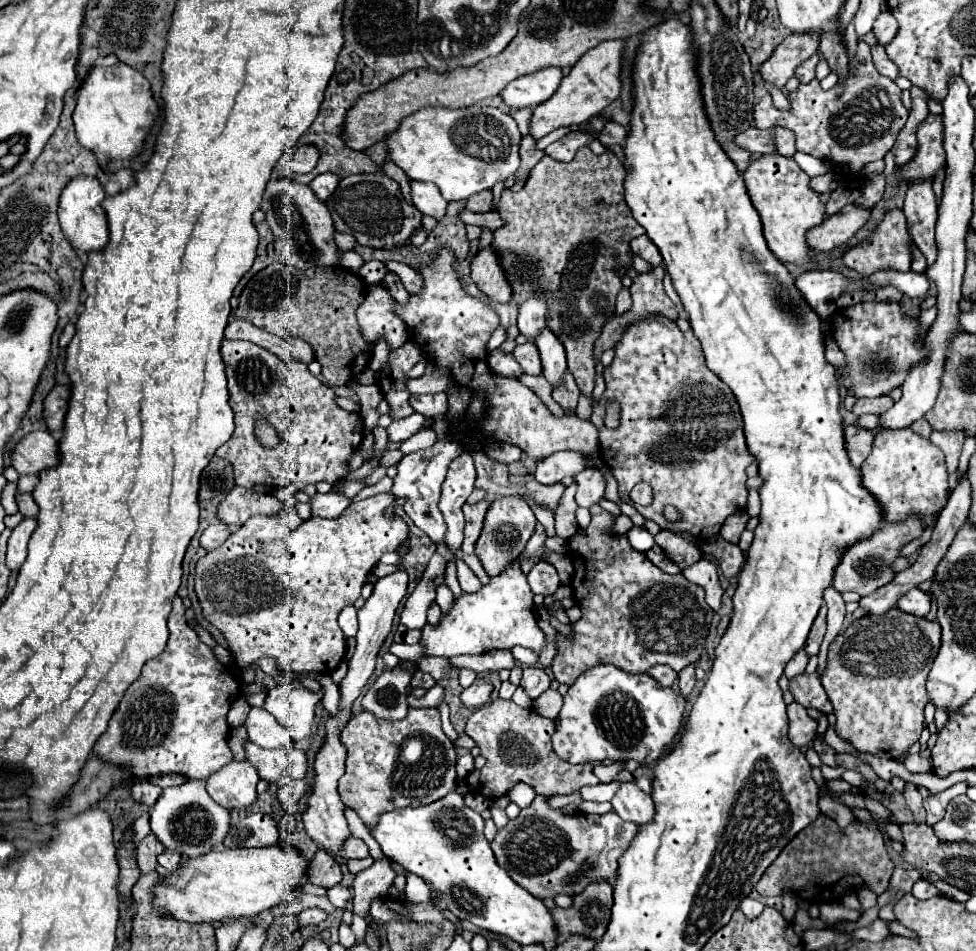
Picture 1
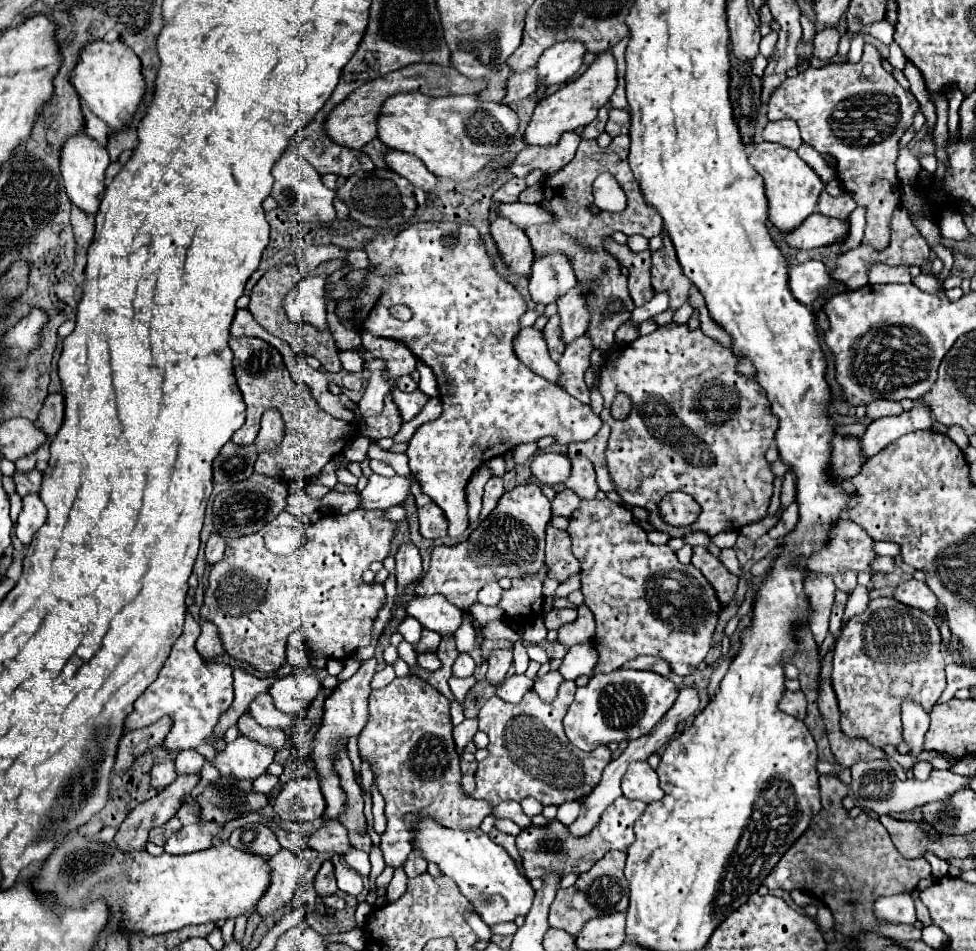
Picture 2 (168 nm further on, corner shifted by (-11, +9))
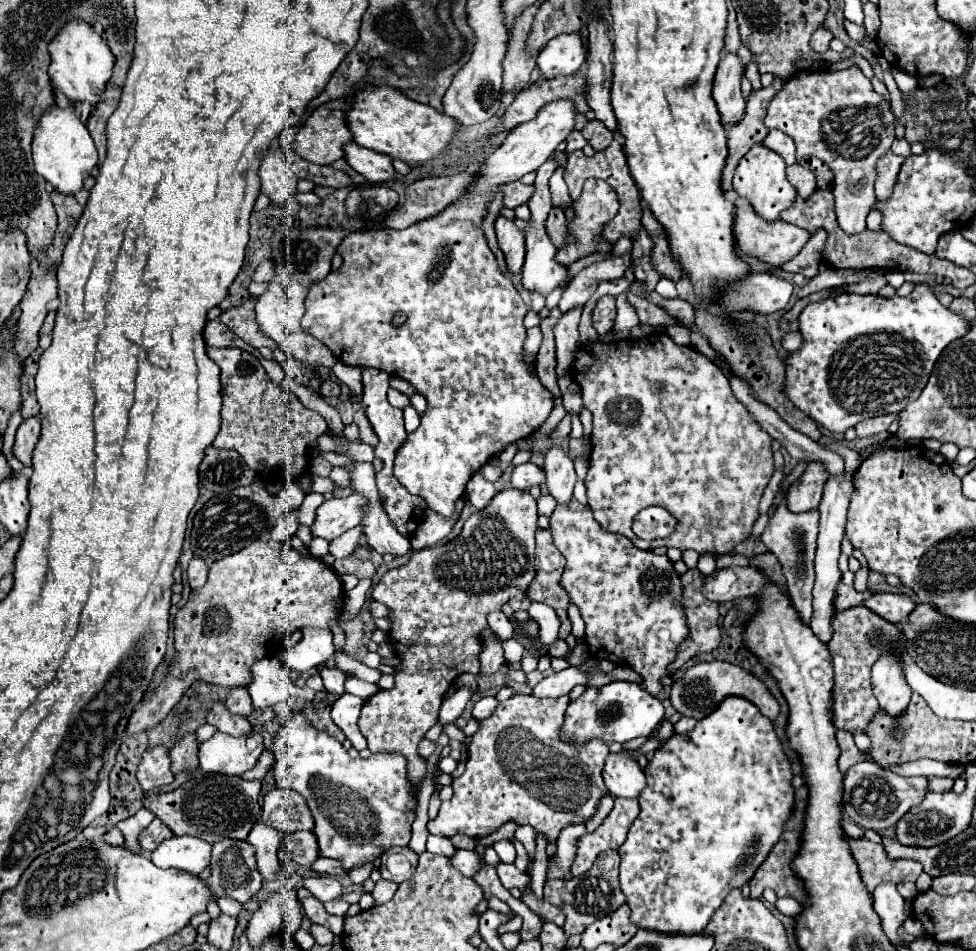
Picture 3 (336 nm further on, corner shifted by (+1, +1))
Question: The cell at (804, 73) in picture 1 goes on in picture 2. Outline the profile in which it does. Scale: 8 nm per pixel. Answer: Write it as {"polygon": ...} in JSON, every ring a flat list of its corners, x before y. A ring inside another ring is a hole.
{"polygon":[[826,27,820,33,816,33,816,37,814,37,814,57,822,59,822,61,832,59,836,55,838,39,840,39,840,35,838,35,836,27]]}

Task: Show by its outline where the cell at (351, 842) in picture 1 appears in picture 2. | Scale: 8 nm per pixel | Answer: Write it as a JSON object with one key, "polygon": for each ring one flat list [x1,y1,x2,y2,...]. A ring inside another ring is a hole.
{"polygon":[[340,821,320,825,320,829,314,835,308,835,308,845,312,849,338,853,338,855,344,855,354,849,348,841,348,829]]}

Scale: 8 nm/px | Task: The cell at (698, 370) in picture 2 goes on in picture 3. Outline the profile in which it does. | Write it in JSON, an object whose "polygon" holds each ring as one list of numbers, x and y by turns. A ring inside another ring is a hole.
{"polygon":[[658,333,658,335,650,335,650,337,642,337,642,339,622,339,616,343,596,341,596,343,584,343,574,353,570,375,574,375,574,381,580,387,584,407,592,413,592,437,590,437,592,453,590,453,590,467,588,467,588,475,586,475,586,497,588,497,588,505,594,513,594,519,600,523,600,527,604,531,620,533,620,535,628,537,638,549,676,547,680,551,694,549,700,555,710,553,714,557,730,553,742,539,746,539,750,535,752,525,758,519,758,503,760,503,762,491,774,473,774,461,772,461,772,449,770,449,772,437,768,433,764,433,764,429,760,429,760,425,754,421,754,417,748,413,748,409,734,397,726,375,708,357,696,353,692,347,676,345,666,333],[650,505,664,507,668,513,672,513,678,519,678,527,666,539,642,541,632,533,634,515]]}

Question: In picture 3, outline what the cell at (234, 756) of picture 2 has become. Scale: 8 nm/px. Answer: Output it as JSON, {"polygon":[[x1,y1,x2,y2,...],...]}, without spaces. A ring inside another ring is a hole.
{"polygon":[[216,731,208,741,200,743,200,769,206,773,242,775,256,765,262,751,262,735,256,731,242,737]]}

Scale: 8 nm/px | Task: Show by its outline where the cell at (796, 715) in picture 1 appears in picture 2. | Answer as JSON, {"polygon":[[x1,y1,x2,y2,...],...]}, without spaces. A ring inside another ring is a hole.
{"polygon":[[786,691,784,697,780,699,780,709,792,717,796,717,798,721,806,719,806,697,802,691]]}

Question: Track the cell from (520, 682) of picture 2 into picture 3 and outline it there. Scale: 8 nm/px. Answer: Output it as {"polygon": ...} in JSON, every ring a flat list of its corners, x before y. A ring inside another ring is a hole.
{"polygon":[[492,695,482,697,482,699,474,705,474,709,472,709,472,717,474,717,476,721,484,721,484,719,488,719,488,717,494,713,496,705,498,705,496,697,492,697]]}

